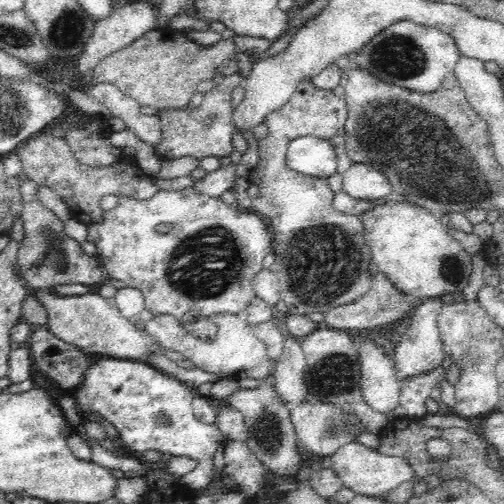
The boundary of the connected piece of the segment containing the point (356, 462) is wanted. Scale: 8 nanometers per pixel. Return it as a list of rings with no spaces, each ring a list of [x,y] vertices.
[[[356,440],[336,450],[336,454],[332,456],[332,470],[336,470],[346,488],[352,488],[358,496],[374,496],[374,498],[382,498],[384,492],[396,488],[406,480],[416,480],[416,472],[406,458],[386,456]]]

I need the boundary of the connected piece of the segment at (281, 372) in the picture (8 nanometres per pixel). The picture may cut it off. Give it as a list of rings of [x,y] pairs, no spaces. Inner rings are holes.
[[[286,338],[284,340],[284,352],[280,360],[274,362],[274,378],[276,378],[276,392],[278,396],[288,402],[290,406],[300,404],[308,400],[308,390],[304,384],[304,372],[306,372],[306,356],[302,350],[302,340]]]

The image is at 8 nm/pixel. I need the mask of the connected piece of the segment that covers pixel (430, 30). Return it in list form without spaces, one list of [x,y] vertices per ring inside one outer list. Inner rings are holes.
[[[398,20],[394,24],[388,24],[388,28],[374,34],[358,50],[360,52],[354,56],[358,70],[368,70],[370,76],[376,76],[376,80],[382,80],[384,84],[422,94],[438,92],[444,78],[454,72],[460,58],[458,44],[450,34],[428,24],[416,24],[412,20]]]

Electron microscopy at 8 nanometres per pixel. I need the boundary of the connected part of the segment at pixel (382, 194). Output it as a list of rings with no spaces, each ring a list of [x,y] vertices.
[[[352,164],[350,170],[344,172],[344,192],[362,202],[384,202],[384,198],[392,194],[392,184],[384,172],[376,170],[372,164]]]

